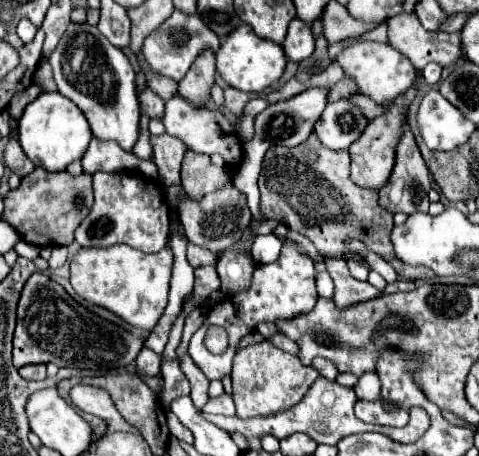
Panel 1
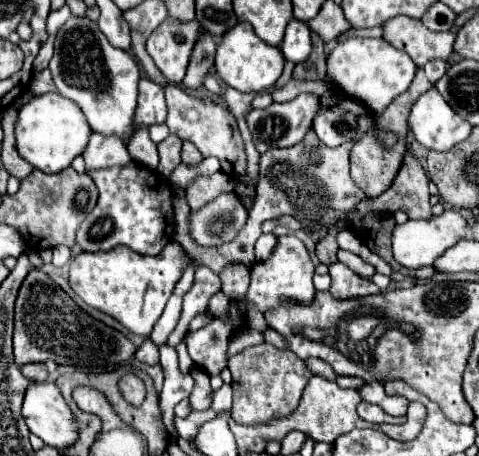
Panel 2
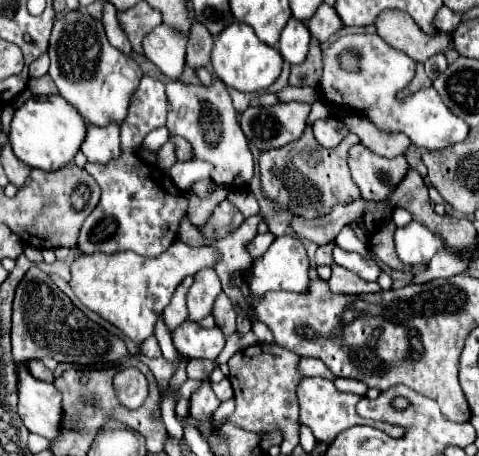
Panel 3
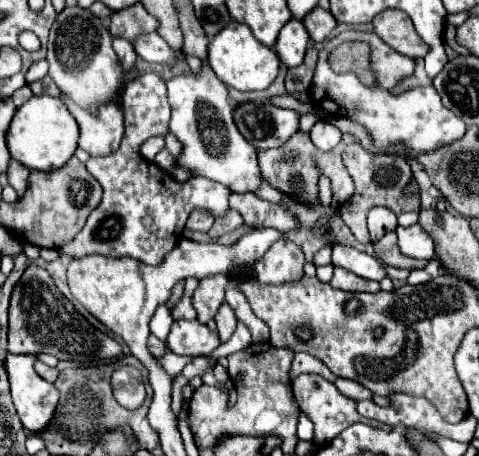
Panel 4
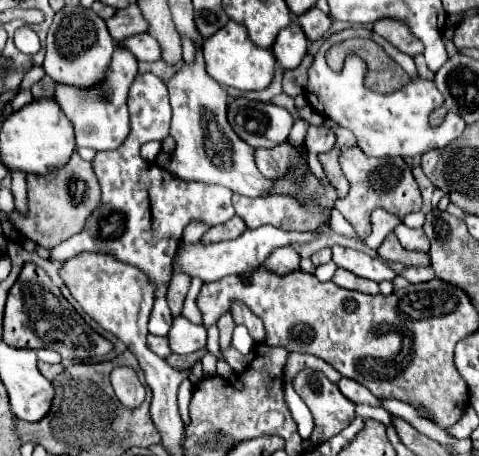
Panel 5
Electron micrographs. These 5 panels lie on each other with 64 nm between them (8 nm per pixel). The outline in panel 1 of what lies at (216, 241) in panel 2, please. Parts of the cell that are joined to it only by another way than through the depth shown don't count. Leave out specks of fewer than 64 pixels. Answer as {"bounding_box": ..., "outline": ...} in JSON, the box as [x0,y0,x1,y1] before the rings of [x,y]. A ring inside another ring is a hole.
{"bounding_box":[178,168,252,252],"outline":[[[228,168],[230,182],[226,182],[224,188],[202,196],[198,202],[192,200],[188,194],[182,194],[178,198],[178,218],[184,226],[186,238],[192,244],[202,246],[210,252],[222,252],[222,250],[230,248],[238,240],[238,236],[244,234],[244,230],[248,228],[248,224],[252,220],[246,196],[232,182],[232,172],[234,172],[234,168]]]}

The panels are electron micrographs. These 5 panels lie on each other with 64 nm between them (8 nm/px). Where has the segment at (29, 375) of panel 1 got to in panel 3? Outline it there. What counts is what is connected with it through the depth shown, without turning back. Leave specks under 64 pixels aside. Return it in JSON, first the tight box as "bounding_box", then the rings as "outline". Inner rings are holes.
{"bounding_box":[28,360,54,382],"outline":[[[32,360],[32,362],[28,362],[28,372],[34,376],[34,378],[38,378],[38,380],[42,380],[42,382],[54,382],[54,378],[52,378],[52,372],[42,364],[42,362],[38,362],[38,360]]]}

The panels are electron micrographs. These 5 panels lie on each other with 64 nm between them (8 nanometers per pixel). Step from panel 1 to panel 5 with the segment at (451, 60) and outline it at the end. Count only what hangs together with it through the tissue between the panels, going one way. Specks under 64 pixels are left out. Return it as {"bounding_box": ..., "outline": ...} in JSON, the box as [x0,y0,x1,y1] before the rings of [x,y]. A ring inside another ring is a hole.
{"bounding_box":[374,18,424,56],"outline":[[[382,18],[382,20],[374,22],[374,32],[380,34],[394,48],[398,48],[400,52],[404,52],[408,56],[416,56],[416,54],[424,52],[424,44],[416,36],[412,36],[408,24],[404,24],[402,20]]]}

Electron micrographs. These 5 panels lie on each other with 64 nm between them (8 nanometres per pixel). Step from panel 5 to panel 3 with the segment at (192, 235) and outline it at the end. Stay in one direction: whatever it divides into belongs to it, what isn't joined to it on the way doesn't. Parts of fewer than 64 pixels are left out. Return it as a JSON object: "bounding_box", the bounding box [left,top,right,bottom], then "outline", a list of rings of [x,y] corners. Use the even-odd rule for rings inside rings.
{"bounding_box":[188,184,228,226],"outline":[[[218,184],[216,192],[214,192],[210,198],[192,196],[192,192],[190,192],[190,196],[188,196],[188,218],[190,218],[190,222],[192,222],[194,226],[206,224],[208,214],[210,214],[210,210],[212,210],[212,206],[214,206],[212,200],[214,200],[218,194],[222,194],[222,192],[228,192],[228,188],[222,186],[222,184]]]}

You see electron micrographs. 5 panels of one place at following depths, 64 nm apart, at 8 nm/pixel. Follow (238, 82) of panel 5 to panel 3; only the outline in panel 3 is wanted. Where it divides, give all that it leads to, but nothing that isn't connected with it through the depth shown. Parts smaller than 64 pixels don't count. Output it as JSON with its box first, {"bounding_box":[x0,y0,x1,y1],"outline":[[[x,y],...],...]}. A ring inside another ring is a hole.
{"bounding_box":[212,22,282,92],"outline":[[[234,22],[216,38],[212,50],[212,66],[216,76],[230,88],[240,92],[258,92],[266,90],[282,72],[282,56],[276,48],[260,42],[254,36],[254,30],[248,24]]]}

